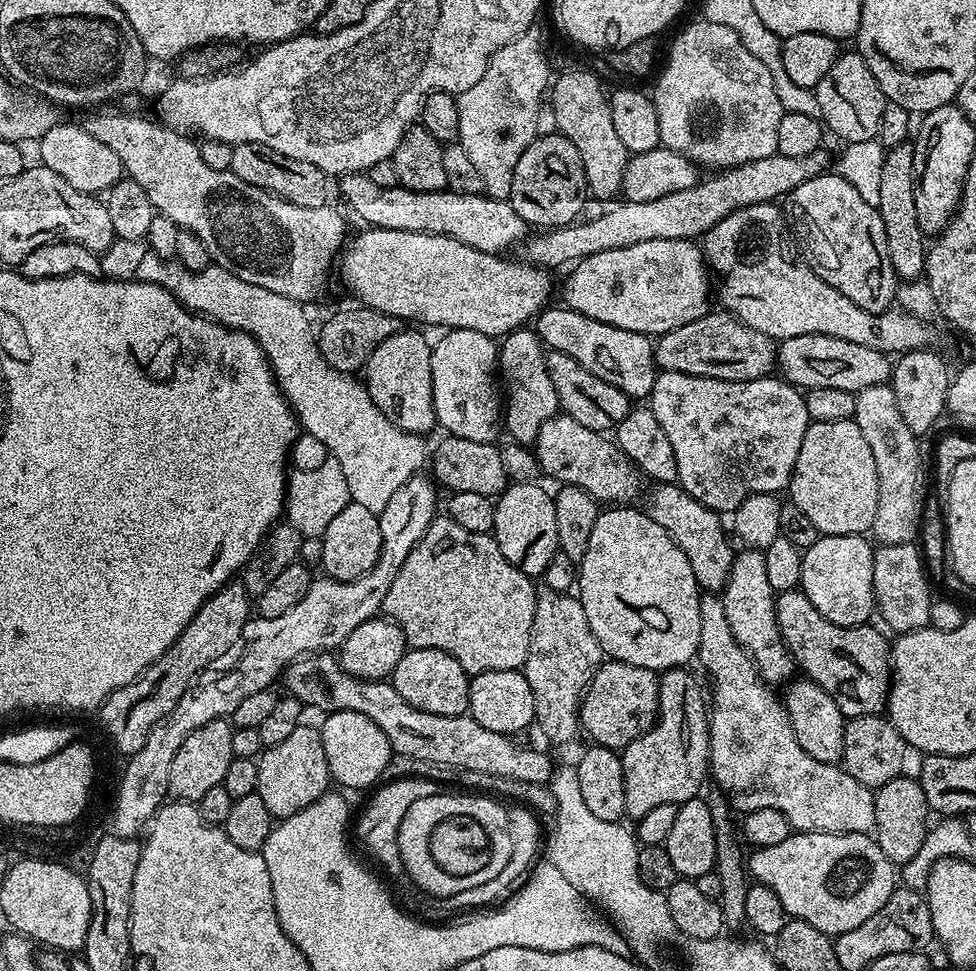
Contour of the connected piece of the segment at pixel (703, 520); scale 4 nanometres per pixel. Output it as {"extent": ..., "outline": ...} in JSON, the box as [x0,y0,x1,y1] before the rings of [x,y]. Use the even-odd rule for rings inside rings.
{"extent":[646,483,734,594],"outline":[[[657,483],[653,488],[656,489],[649,494],[646,505],[648,517],[658,522],[662,530],[671,534],[673,542],[680,547],[682,554],[686,554],[690,570],[694,570],[694,578],[701,589],[712,594],[719,593],[728,580],[734,555],[734,547],[732,548],[731,542],[728,541],[724,524],[720,521],[723,520],[721,513],[710,510],[702,506],[702,502],[690,498],[690,494],[686,494],[686,490],[680,487],[679,483]]]}

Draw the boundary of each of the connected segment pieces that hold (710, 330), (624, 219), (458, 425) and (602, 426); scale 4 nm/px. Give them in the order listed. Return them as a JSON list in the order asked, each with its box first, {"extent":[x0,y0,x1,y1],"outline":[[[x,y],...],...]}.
[{"extent":[654,310,778,380],"outline":[[[709,310],[702,318],[694,318],[694,322],[686,322],[686,326],[678,326],[678,330],[670,330],[664,336],[659,337],[654,344],[656,350],[656,367],[659,371],[677,371],[680,374],[688,374],[694,376],[705,376],[708,379],[724,379],[724,380],[752,380],[771,377],[774,369],[778,364],[778,344],[772,337],[762,334],[758,330],[754,330],[750,326],[746,326],[743,322],[732,315],[731,312],[723,310]]]},{"extent":[518,150,830,270],"outline":[[[821,150],[806,154],[806,158],[786,158],[779,154],[758,158],[754,162],[739,164],[736,168],[717,171],[709,175],[712,176],[709,180],[701,179],[690,186],[690,190],[674,190],[674,194],[666,194],[666,198],[654,198],[654,202],[616,202],[620,204],[613,203],[608,206],[613,208],[598,213],[593,220],[581,219],[579,222],[563,224],[561,228],[549,228],[529,235],[519,245],[518,252],[525,264],[557,270],[564,263],[567,265],[584,260],[595,252],[622,250],[622,246],[635,246],[637,242],[696,240],[722,222],[726,214],[746,206],[779,201],[802,186],[802,182],[825,175],[830,168],[830,156],[828,160],[826,152]]]},{"extent":[432,328,502,443],"outline":[[[454,328],[443,333],[440,341],[432,344],[432,381],[434,382],[434,410],[436,423],[449,436],[470,438],[470,442],[493,443],[496,431],[502,428],[502,392],[498,387],[498,344],[486,334],[474,330]]]},{"extent":[546,351,634,434],"outline":[[[549,351],[546,355],[546,366],[550,374],[550,382],[554,382],[554,390],[558,394],[560,412],[565,416],[574,418],[574,422],[578,422],[590,430],[601,434],[611,433],[622,422],[622,418],[626,418],[626,414],[632,411],[634,407],[633,401],[625,392],[618,390],[618,386],[610,386],[610,382],[602,382],[602,378],[598,378],[598,374],[590,374],[590,370],[586,366],[574,362],[574,358],[570,358],[570,354]]]}]

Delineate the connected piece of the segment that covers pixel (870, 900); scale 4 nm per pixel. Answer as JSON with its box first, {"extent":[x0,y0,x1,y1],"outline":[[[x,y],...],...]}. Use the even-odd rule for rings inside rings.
{"extent":[746,832,898,938],"outline":[[[796,832],[788,836],[786,842],[778,842],[778,846],[755,849],[747,857],[746,867],[755,883],[764,884],[770,890],[774,890],[774,894],[778,894],[782,906],[786,906],[791,919],[810,922],[810,926],[814,926],[814,930],[822,930],[827,936],[833,938],[841,936],[846,930],[854,930],[854,926],[862,926],[862,922],[866,922],[866,918],[870,918],[870,914],[878,914],[878,910],[882,910],[882,906],[888,901],[890,894],[898,887],[897,865],[892,864],[890,858],[886,858],[886,854],[882,854],[882,850],[876,845],[875,839],[871,835],[862,832]]]}

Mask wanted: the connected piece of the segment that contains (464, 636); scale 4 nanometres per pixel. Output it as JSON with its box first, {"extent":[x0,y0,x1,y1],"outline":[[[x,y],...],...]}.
{"extent":[383,514,537,674],"outline":[[[447,514],[432,521],[420,544],[410,550],[390,594],[386,594],[383,615],[404,630],[404,643],[409,649],[429,648],[450,654],[469,674],[490,670],[520,670],[530,654],[530,630],[534,626],[537,585],[533,577],[506,562],[498,550],[495,535],[474,534],[462,530]]]}

